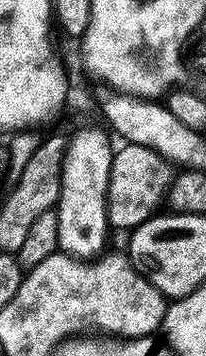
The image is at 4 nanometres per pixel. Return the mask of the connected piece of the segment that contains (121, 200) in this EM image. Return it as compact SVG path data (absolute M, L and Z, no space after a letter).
M127 143L120 151L118 148L111 161L111 176L107 186L107 220L110 226L134 229L152 218L170 196L176 176L176 164L152 147Z

